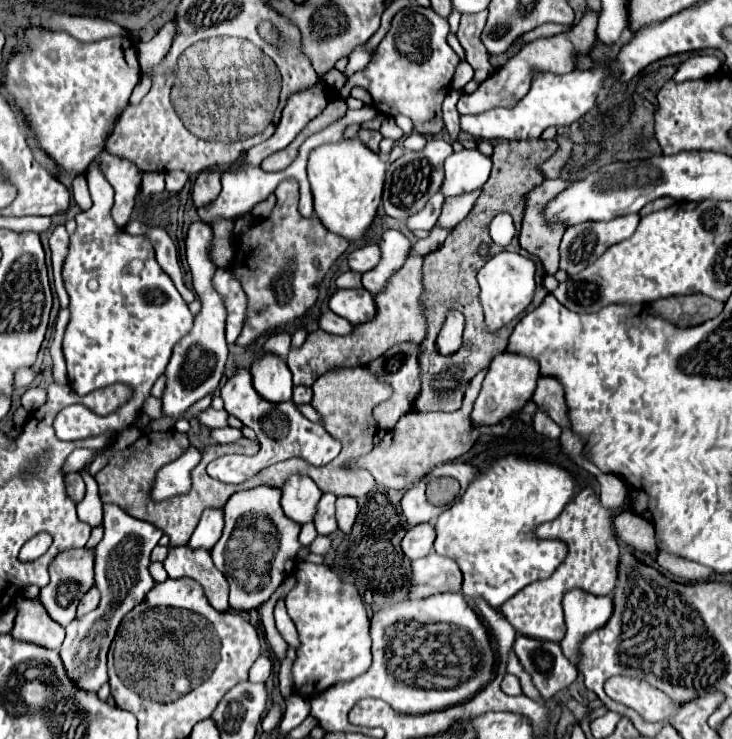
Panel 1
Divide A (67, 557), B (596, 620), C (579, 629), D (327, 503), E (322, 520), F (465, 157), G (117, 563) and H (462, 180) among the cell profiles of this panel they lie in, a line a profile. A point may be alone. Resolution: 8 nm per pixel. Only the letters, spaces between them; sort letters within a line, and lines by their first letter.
A
B C
D E
F H
G

